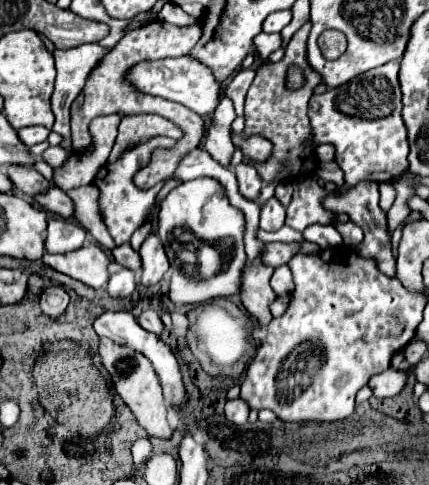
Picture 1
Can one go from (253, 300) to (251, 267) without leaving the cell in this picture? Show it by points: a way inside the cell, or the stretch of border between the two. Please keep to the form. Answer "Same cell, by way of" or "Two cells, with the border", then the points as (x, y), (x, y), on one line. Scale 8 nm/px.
Same cell, by way of (251, 284)

